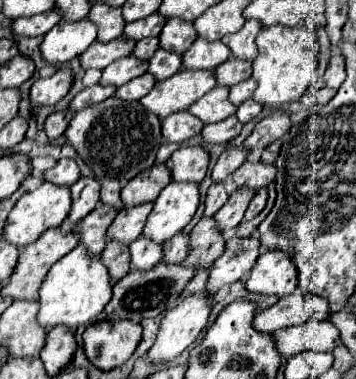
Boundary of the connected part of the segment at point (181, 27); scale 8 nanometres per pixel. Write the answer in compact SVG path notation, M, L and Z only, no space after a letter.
M169 18L161 30L159 46L163 50L183 54L195 42L195 38L197 38L197 34L195 34L193 22L183 22L181 18Z

